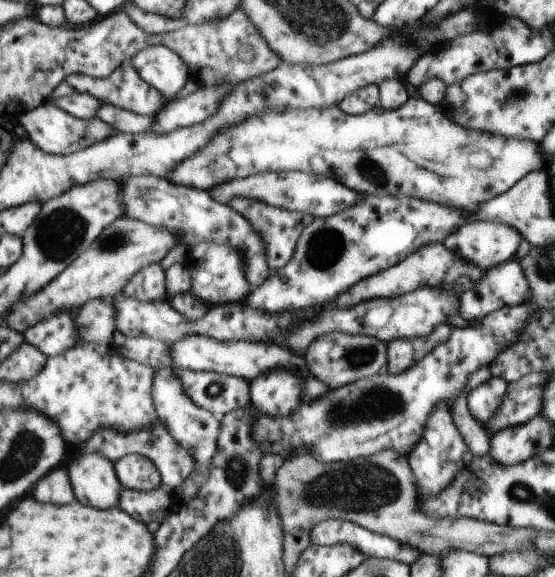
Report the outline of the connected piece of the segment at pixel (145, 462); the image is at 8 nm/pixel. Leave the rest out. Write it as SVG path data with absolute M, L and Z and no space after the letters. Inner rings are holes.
M127 453L116 461L119 479L125 488L141 491L155 491L166 483L161 467L141 453Z

